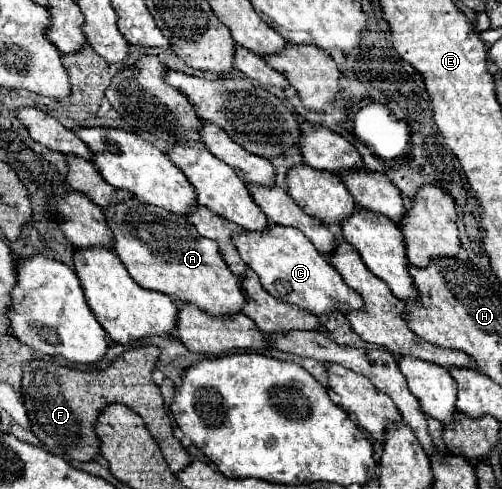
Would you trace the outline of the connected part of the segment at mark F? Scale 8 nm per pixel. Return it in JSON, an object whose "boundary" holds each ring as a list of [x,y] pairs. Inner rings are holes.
{"boundary":[[[142,345],[132,351],[124,351],[106,369],[80,371],[58,365],[52,359],[30,359],[24,365],[22,377],[22,399],[28,411],[30,429],[42,441],[46,451],[66,461],[92,461],[100,453],[100,439],[94,433],[94,423],[100,411],[108,403],[122,403],[134,409],[144,423],[152,423],[152,437],[162,449],[162,455],[172,473],[182,471],[190,465],[190,455],[172,433],[170,417],[164,409],[164,399],[158,385],[152,379],[154,365],[160,349],[156,345]]]}

